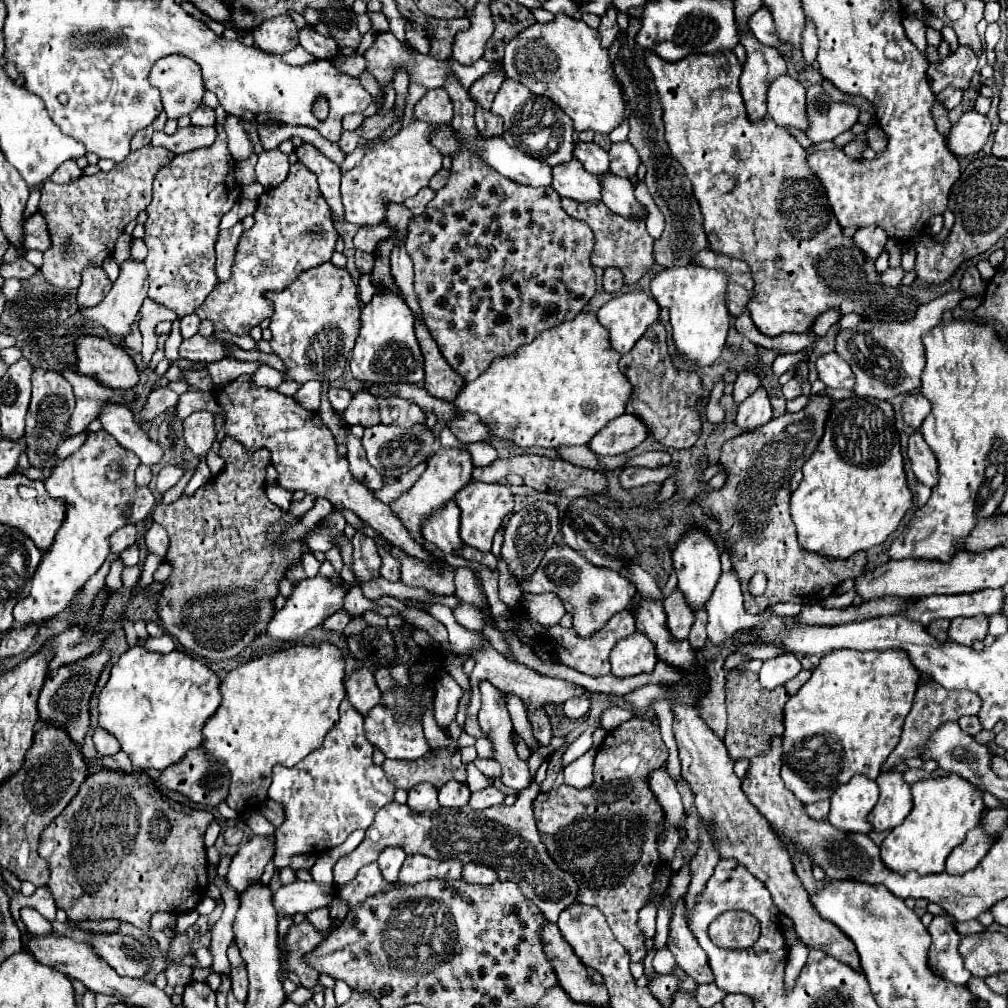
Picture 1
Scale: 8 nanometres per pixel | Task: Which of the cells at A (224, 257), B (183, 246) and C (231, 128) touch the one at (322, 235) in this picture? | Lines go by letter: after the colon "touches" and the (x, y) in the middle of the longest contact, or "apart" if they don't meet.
A: touches (231, 268)
B: touches (206, 297)
C: apart

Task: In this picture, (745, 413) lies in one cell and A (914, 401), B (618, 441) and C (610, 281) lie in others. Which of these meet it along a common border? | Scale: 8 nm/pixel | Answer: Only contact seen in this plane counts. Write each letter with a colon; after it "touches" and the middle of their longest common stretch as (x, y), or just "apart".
A: apart
B: apart
C: apart

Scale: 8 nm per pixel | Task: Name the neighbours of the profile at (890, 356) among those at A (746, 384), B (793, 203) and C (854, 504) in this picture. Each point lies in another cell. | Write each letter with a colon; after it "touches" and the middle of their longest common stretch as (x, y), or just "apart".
A: apart
B: touches (897, 320)
C: touches (871, 397)

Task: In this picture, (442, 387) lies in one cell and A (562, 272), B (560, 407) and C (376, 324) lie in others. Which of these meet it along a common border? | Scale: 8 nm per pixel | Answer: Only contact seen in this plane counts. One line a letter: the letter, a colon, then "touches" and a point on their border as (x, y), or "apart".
A: touches (440, 351)
B: touches (458, 392)
C: touches (419, 348)

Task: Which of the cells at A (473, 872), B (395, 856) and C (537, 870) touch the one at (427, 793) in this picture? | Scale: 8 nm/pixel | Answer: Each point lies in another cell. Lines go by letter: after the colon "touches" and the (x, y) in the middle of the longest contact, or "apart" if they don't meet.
A: apart
B: apart
C: touches (420, 811)

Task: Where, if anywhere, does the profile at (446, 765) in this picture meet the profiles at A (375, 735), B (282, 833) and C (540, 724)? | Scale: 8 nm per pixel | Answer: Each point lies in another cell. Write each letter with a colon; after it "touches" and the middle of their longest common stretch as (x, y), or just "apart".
A: touches (409, 760)
B: touches (387, 779)
C: apart

